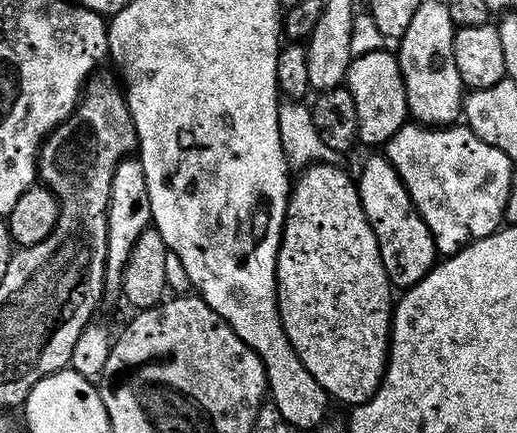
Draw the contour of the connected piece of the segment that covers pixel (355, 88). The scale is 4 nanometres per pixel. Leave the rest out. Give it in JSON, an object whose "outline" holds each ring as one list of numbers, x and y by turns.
{"outline":[[383,48,353,57,345,76,345,87,357,104,359,141,370,146,386,144,409,117,399,57,393,51,388,51,389,49]]}

